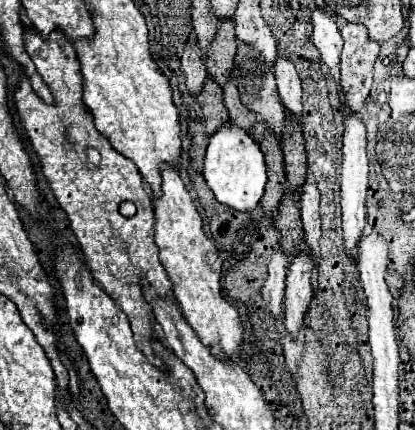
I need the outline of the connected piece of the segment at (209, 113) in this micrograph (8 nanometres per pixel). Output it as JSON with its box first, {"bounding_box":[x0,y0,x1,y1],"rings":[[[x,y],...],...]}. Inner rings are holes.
{"bounding_box":[198,78,228,136],"rings":[[[208,78],[204,82],[204,88],[198,94],[198,104],[202,106],[202,114],[206,120],[206,134],[210,136],[218,124],[228,120],[228,110],[222,102],[222,88],[218,86],[218,82],[214,82],[212,78]]]}

